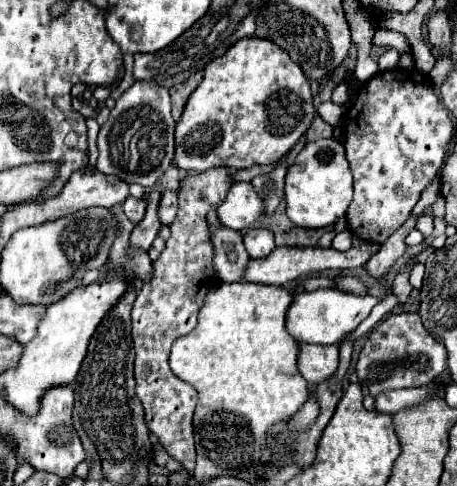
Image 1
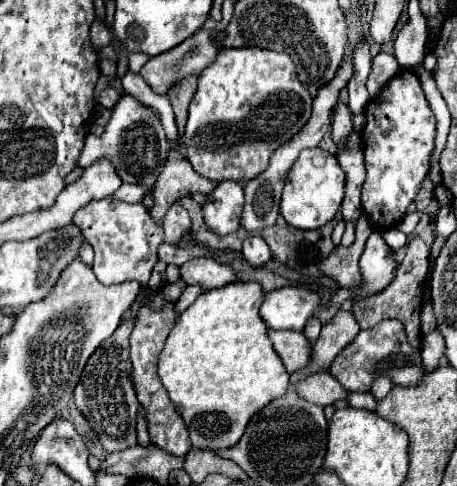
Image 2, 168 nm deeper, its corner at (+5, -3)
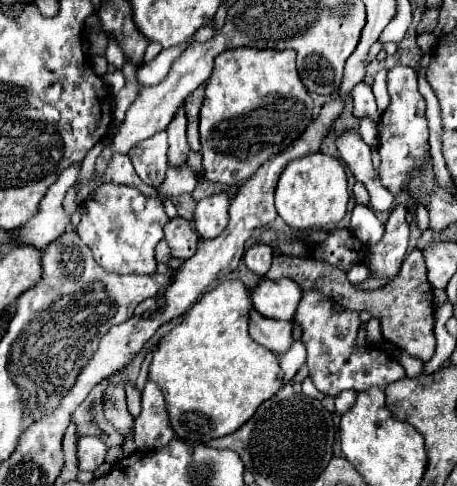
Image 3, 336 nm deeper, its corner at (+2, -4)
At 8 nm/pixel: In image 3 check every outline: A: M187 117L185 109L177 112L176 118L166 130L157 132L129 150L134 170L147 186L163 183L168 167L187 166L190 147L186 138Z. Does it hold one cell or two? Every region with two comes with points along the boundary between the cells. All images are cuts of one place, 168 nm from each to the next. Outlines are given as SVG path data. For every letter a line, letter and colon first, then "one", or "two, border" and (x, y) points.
A: two, border (166, 130), (167, 148), (168, 166)

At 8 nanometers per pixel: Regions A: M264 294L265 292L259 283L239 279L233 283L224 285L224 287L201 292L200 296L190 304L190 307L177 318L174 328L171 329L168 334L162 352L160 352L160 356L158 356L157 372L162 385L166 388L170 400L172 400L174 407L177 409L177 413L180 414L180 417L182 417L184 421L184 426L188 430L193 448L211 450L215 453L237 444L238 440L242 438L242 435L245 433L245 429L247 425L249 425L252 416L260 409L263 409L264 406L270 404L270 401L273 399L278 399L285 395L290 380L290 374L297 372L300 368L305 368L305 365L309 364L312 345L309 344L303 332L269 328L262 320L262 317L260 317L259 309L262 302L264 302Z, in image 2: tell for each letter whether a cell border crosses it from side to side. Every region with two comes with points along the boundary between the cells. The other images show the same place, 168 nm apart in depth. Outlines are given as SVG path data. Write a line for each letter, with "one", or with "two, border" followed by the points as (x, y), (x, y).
A: two, border (269, 328), (266, 331), (268, 339), (289, 374)

